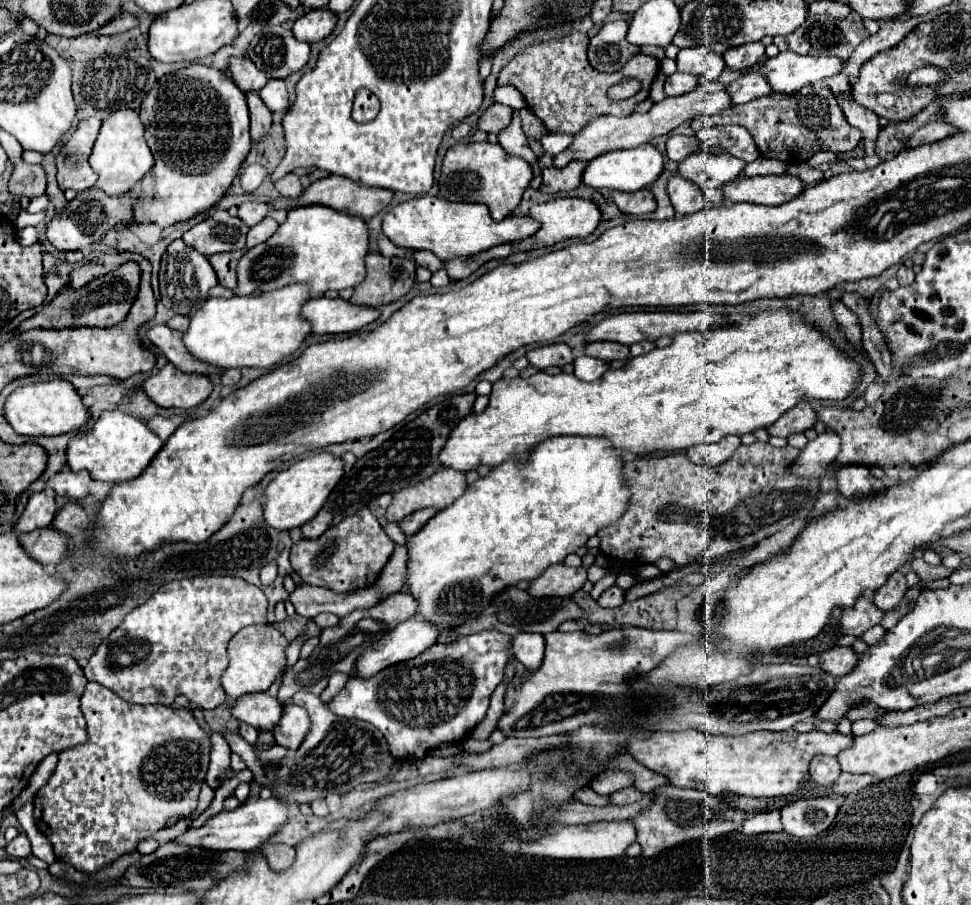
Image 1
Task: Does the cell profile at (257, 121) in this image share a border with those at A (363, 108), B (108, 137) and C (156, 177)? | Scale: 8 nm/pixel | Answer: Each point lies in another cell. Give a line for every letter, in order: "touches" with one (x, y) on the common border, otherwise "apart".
A: apart
B: apart
C: touches (249, 117)

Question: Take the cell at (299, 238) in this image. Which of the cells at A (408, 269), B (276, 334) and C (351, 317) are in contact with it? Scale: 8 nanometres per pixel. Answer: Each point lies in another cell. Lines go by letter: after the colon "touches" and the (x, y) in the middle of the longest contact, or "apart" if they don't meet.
A: touches (365, 271)
B: touches (276, 289)
C: touches (317, 298)

